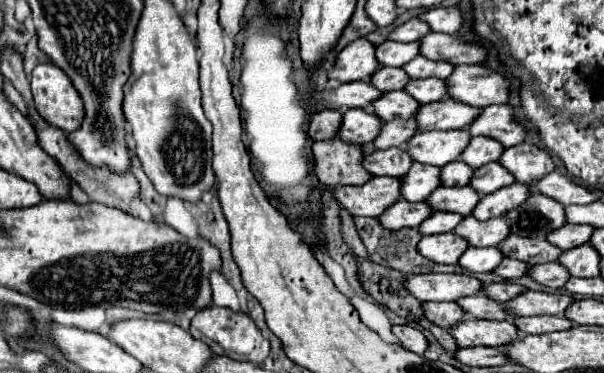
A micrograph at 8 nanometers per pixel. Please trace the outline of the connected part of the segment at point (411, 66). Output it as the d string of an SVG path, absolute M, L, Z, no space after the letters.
M423 55L415 57L413 61L409 61L407 65L403 65L403 69L409 73L409 77L413 79L425 79L425 77L437 77L437 79L445 79L449 77L449 73L453 73L453 65L451 63L443 63L443 61L431 61Z

